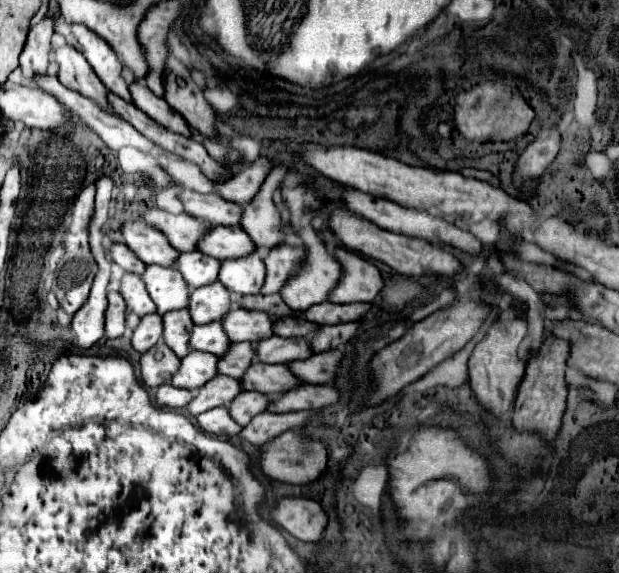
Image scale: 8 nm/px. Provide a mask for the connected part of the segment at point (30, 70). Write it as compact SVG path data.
M44 16L38 24L30 26L26 46L20 54L20 68L26 78L44 74L50 60L50 38L54 34L54 18Z

